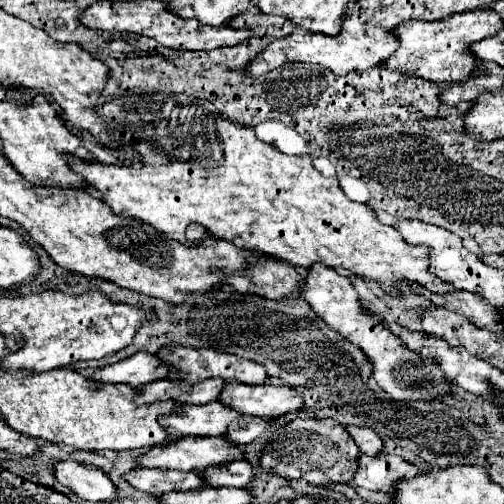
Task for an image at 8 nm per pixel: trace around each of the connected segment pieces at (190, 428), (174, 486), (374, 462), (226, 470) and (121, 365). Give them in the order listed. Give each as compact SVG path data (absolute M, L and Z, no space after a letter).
M222 402L210 404L184 404L182 414L160 418L160 424L172 428L180 436L226 436L228 424L240 416L234 408Z
M136 468L124 476L134 488L140 488L150 494L166 494L180 490L196 490L206 486L204 478L198 472L180 472L164 468Z
M362 454L358 472L356 472L354 480L350 480L348 484L354 488L362 486L366 490L388 492L394 484L398 484L402 480L410 480L418 474L420 474L420 470L400 456L390 456L390 454L366 456L366 454Z
M236 460L232 464L224 464L220 468L208 468L204 472L208 476L208 486L232 486L232 488L250 488L256 478L256 470L248 460Z
M136 352L126 360L98 368L92 374L96 382L122 382L132 388L142 388L154 380L164 380L170 376L168 362L160 360L148 352Z

